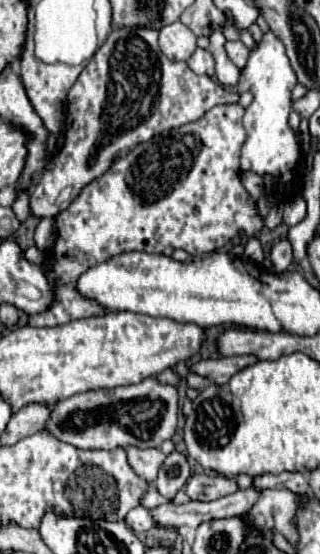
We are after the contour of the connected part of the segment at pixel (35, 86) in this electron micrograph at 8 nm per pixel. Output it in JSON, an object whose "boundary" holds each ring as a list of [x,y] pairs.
{"boundary":[[[24,46],[22,54],[20,54],[20,78],[22,84],[26,88],[26,94],[36,110],[36,114],[44,120],[44,126],[48,128],[50,134],[58,134],[60,132],[60,124],[64,120],[64,102],[68,96],[68,90],[72,88],[72,84],[76,82],[78,74],[82,72],[84,64],[80,66],[70,66],[70,64],[44,64],[42,60],[38,60],[34,56],[34,46]]]}

